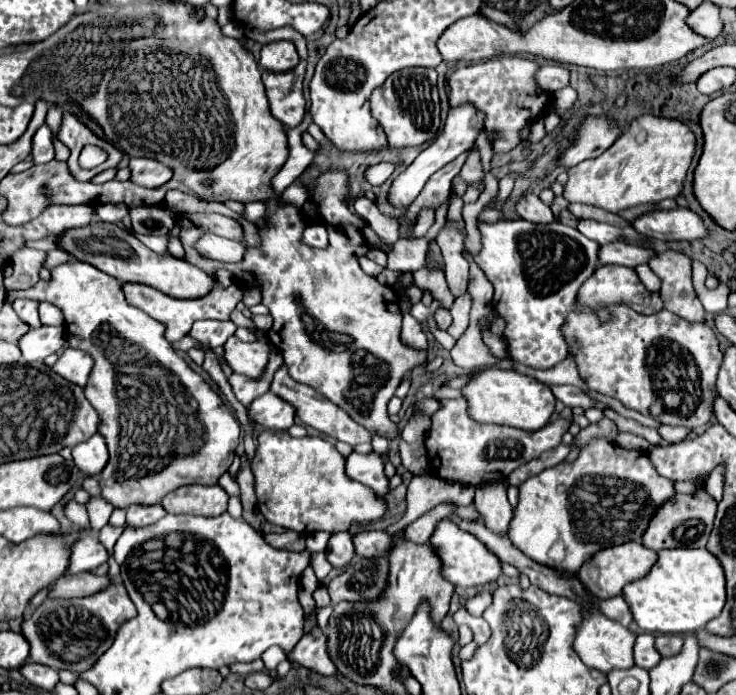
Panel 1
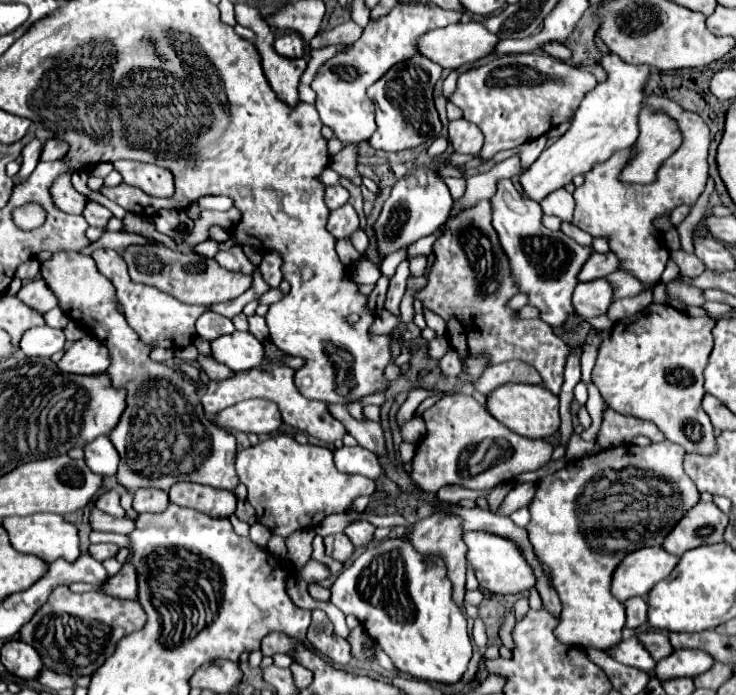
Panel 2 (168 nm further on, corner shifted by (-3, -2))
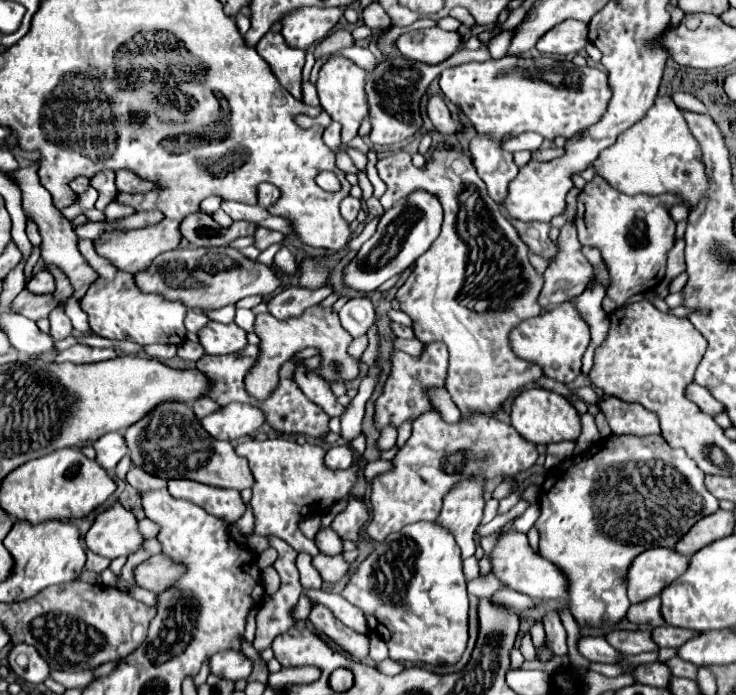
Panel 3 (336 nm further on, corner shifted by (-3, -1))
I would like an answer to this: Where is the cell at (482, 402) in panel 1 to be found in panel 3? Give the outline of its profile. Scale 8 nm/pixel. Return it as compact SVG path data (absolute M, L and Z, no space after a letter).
M532 388L532 390L520 392L512 404L510 420L512 420L512 426L518 430L518 434L536 446L538 444L548 446L548 444L562 442L562 440L576 440L582 430L580 414L572 406L572 402L560 394L544 390L544 388Z

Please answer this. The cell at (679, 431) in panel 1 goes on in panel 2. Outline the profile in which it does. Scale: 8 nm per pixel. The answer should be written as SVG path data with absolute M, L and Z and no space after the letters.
M606 409L602 429L598 431L594 441L598 445L602 445L604 449L608 449L608 447L630 443L632 437L636 437L636 435L646 435L654 443L666 439L664 433L660 433L660 429L656 429L656 425L652 425L650 421L636 419L632 415L620 415L612 409Z

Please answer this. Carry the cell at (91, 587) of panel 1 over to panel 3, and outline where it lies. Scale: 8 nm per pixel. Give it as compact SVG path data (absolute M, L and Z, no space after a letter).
M158 554L136 568L136 584L160 594L164 592L164 588L168 588L168 584L174 584L184 572L186 568L182 564L176 564L174 560L168 560L168 556Z

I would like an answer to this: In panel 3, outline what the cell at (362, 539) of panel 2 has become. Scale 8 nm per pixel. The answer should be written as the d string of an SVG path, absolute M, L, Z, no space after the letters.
M350 498L348 506L334 518L332 522L332 530L342 538L342 540L352 540L352 542L360 542L358 538L358 530L362 528L362 524L368 520L366 508L362 502Z

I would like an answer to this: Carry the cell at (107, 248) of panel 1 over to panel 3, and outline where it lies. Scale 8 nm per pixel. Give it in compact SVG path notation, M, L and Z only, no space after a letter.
M178 248L158 256L148 272L136 274L136 284L140 290L158 294L164 300L184 302L188 308L214 310L236 304L246 296L272 294L280 286L280 276L274 268L248 260L236 248Z

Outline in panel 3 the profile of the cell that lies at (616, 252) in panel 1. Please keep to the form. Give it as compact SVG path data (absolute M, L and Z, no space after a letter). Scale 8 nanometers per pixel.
M566 222L560 230L560 252L552 264L548 264L544 276L544 288L540 292L538 304L542 308L562 304L584 292L586 284L594 280L594 272L586 256L580 252L580 242L576 236L574 222Z

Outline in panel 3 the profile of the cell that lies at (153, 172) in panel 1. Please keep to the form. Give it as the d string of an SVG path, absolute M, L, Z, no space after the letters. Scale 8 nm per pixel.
M118 170L116 188L118 188L118 192L148 192L148 190L154 190L156 186L134 176L130 170Z

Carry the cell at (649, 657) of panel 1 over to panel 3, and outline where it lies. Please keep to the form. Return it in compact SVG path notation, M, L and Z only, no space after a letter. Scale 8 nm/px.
M586 636L578 640L578 652L588 662L616 662L618 652L606 642L604 636Z

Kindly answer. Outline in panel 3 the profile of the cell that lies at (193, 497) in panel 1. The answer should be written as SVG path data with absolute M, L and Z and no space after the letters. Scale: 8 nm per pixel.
M170 478L168 492L174 498L184 498L198 504L208 514L224 520L226 524L236 522L248 508L242 502L242 496L238 490L220 490L220 488L204 486L200 482L186 480L186 478Z

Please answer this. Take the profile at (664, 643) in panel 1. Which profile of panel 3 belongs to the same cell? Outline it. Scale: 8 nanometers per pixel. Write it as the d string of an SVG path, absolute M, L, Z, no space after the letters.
M608 630L604 638L624 656L658 650L650 630Z

